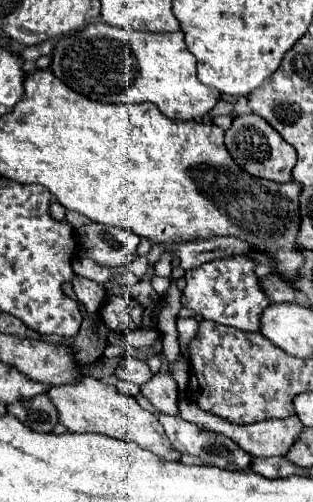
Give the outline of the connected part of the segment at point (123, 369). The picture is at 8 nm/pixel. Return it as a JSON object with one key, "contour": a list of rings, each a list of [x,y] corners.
{"contour":[[[126,358],[124,364],[116,370],[116,374],[118,374],[118,378],[128,380],[128,382],[132,382],[136,386],[146,384],[152,378],[152,372],[150,372],[148,364],[146,362],[140,362],[136,358]]]}

